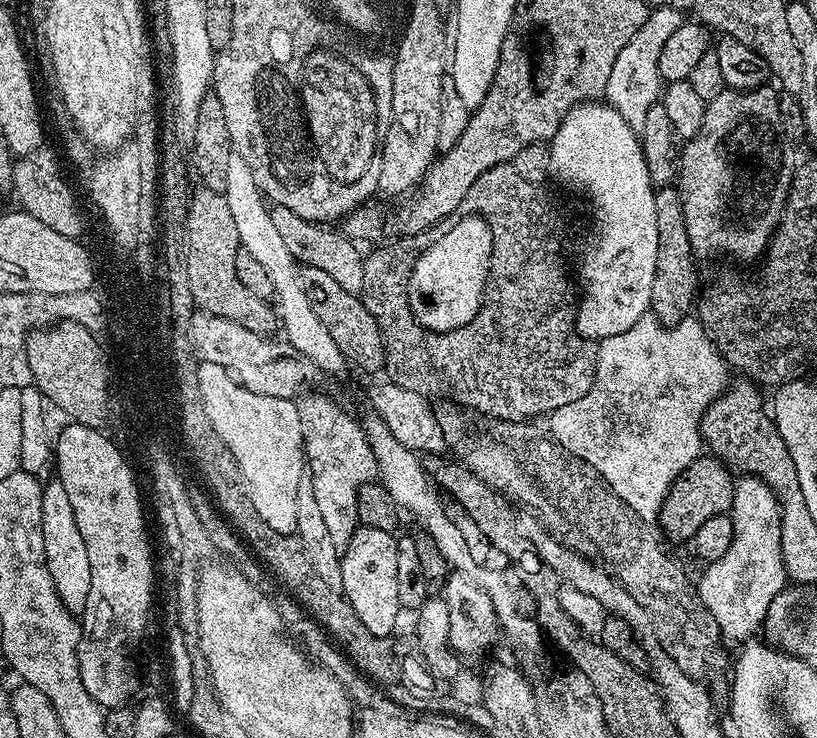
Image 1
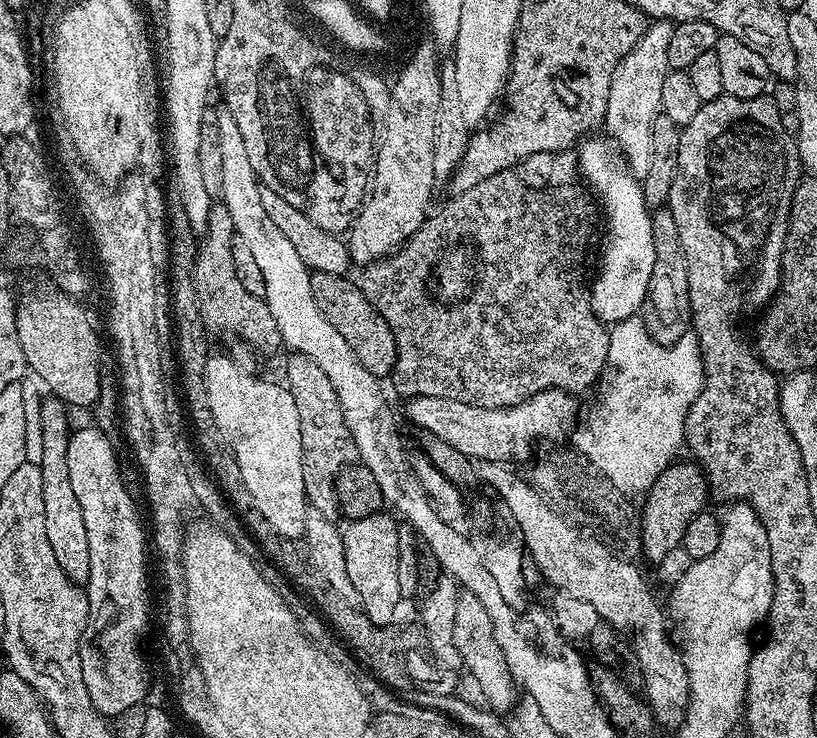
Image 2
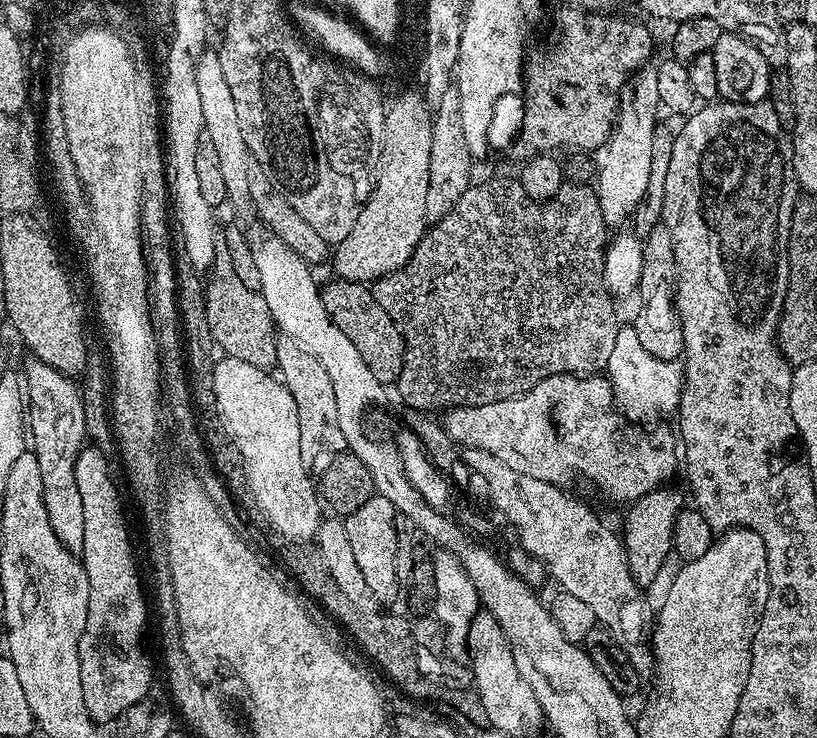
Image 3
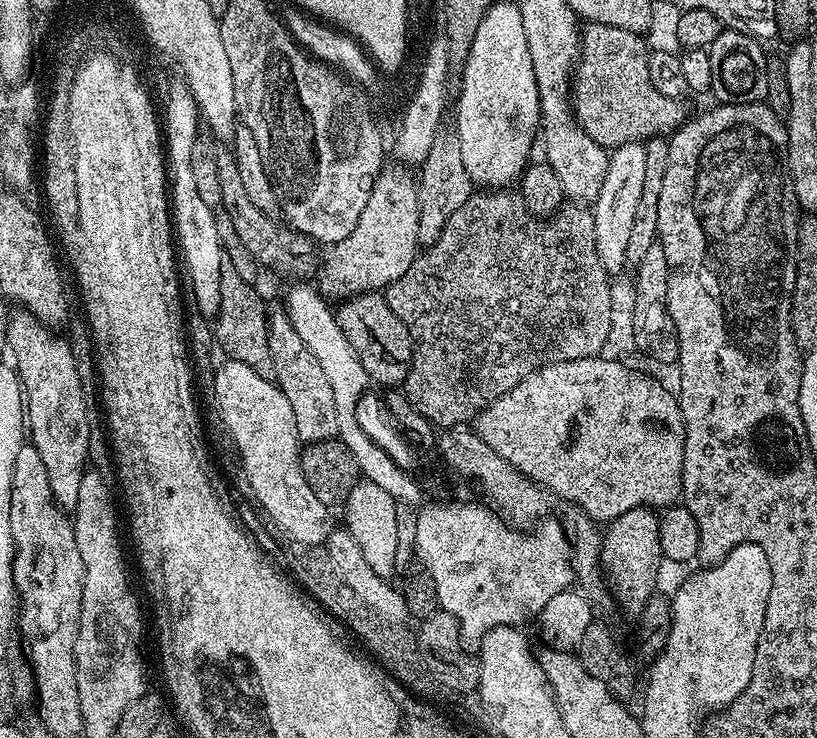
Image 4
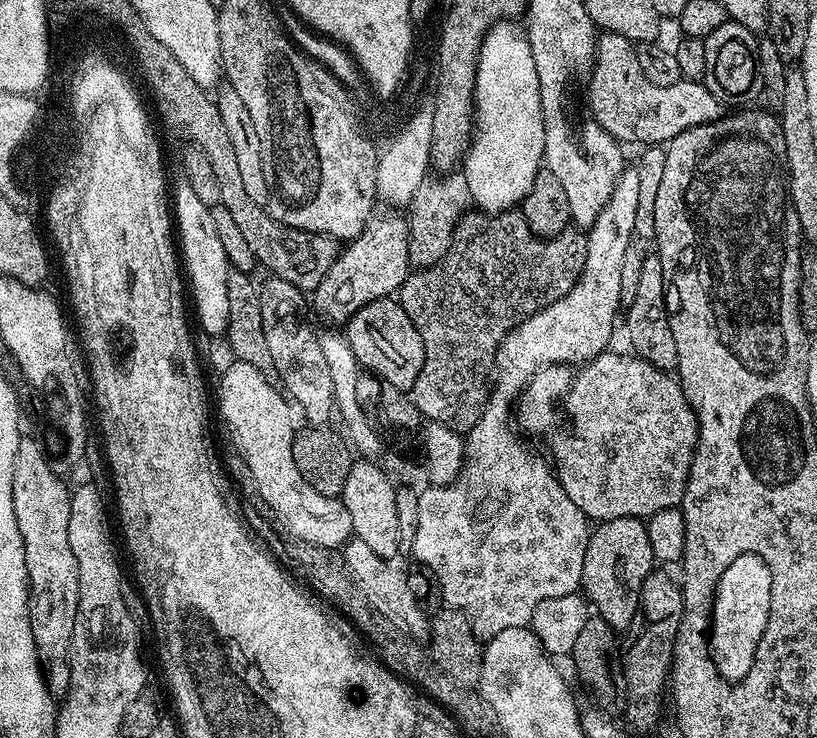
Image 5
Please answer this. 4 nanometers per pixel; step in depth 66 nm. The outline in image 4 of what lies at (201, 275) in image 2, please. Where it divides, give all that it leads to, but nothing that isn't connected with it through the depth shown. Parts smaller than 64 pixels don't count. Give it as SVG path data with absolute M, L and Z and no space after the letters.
M226 258L222 262L222 278L220 279L222 300L218 306L218 314L214 317L214 344L225 353L227 359L242 362L242 366L250 366L254 374L262 374L262 378L275 381L274 358L270 358L268 345L268 308L260 301L260 296L253 285L241 278L238 270L234 270L234 262Z

